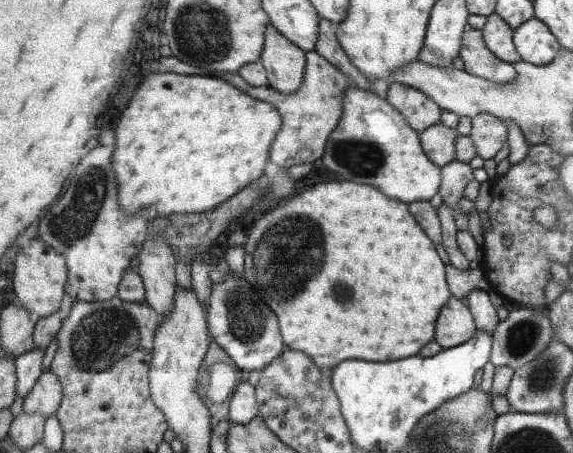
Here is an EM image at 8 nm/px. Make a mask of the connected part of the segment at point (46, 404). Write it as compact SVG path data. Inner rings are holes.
M51 371L39 376L33 388L24 399L23 413L41 413L45 418L56 414L63 398L60 378Z

